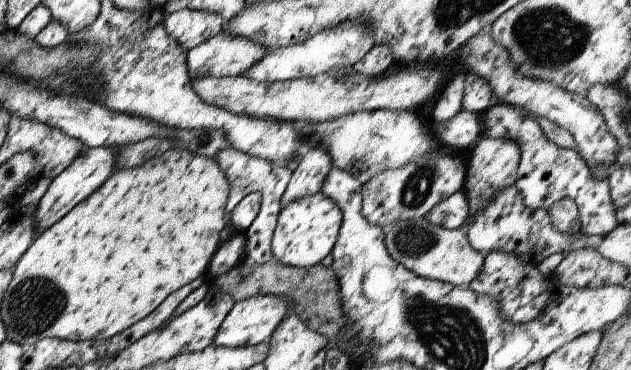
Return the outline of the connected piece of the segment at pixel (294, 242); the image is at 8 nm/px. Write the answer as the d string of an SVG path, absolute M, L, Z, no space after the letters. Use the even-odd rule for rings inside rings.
M320 191L283 205L272 237L274 257L285 265L303 269L321 263L331 253L337 241L342 215L343 212L336 202Z

